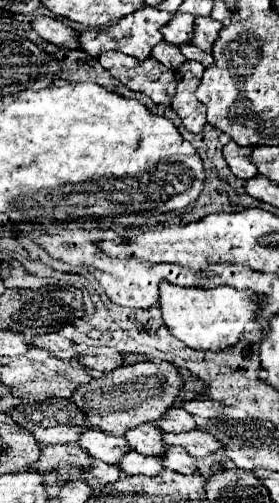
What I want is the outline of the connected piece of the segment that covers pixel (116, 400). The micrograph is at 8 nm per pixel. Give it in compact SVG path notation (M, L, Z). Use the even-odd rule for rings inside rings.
M143 361L135 365L121 365L111 373L93 377L89 383L77 387L71 395L71 401L85 413L83 427L101 429L123 437L127 427L137 427L141 423L153 423L167 411L181 393L181 375L173 363L167 361Z

